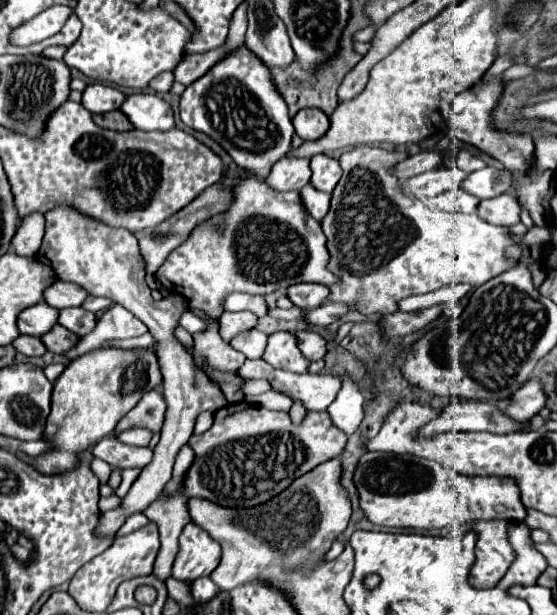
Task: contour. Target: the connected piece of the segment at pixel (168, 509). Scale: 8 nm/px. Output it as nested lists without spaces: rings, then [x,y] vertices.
[[[189,443],[183,445],[181,451],[179,451],[179,455],[177,455],[177,459],[175,459],[173,477],[171,477],[169,483],[165,485],[161,497],[157,497],[157,499],[145,509],[145,515],[147,515],[153,523],[157,523],[159,533],[161,533],[161,549],[159,549],[159,555],[157,555],[157,561],[155,561],[155,567],[153,567],[153,575],[155,575],[157,579],[163,579],[163,581],[167,581],[167,577],[171,577],[173,561],[175,561],[175,555],[177,555],[177,551],[179,551],[179,535],[181,535],[183,527],[185,527],[187,523],[191,523],[189,509],[187,509],[189,497],[181,495],[181,483],[183,483],[183,479],[185,479],[185,471],[187,471],[187,469],[191,467],[191,463],[193,463],[193,459],[195,459],[195,455],[193,455],[193,449],[189,447]]]

